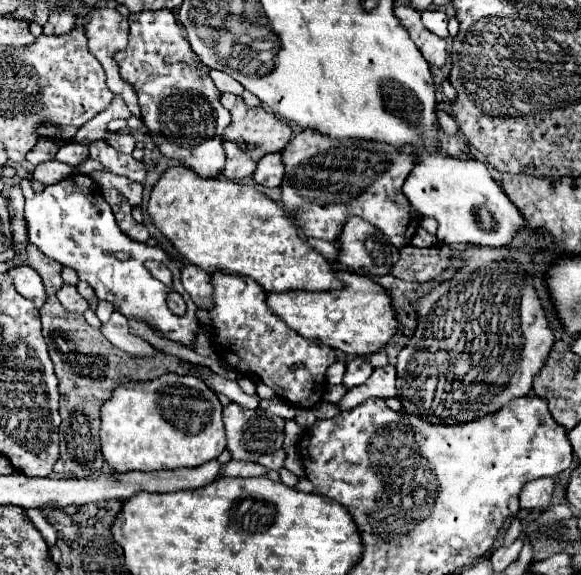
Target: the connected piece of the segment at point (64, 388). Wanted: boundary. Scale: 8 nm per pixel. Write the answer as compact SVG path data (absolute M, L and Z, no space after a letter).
M36 246L26 248L28 264L36 268L36 272L42 276L48 300L40 310L42 316L42 332L50 350L50 358L56 368L56 378L60 386L60 460L54 464L54 472L58 474L72 474L74 478L88 478L92 474L98 474L104 464L104 456L100 452L100 406L110 398L112 390L120 384L126 384L130 380L154 380L162 374L192 374L190 366L180 362L174 356L166 354L154 354L150 358L140 358L126 354L112 346L100 330L86 324L86 320L74 312L64 310L56 298L56 290L64 284L60 278L62 266L40 254Z

